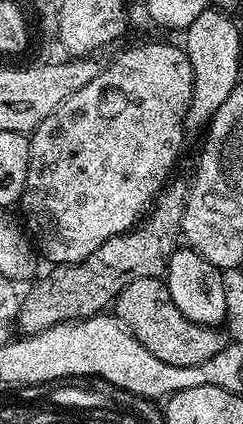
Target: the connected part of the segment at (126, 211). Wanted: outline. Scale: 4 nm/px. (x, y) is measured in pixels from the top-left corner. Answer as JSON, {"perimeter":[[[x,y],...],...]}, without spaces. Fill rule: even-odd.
{"perimeter":[[[140,43],[126,48],[116,63],[109,67],[107,64],[90,85],[82,85],[78,93],[62,101],[62,105],[31,132],[26,185],[18,211],[27,234],[38,244],[39,254],[43,258],[45,255],[49,264],[77,263],[90,257],[102,241],[132,230],[153,206],[156,196],[169,182],[172,166],[184,145],[184,118],[186,109],[190,109],[193,85],[190,57],[183,46]]]}

